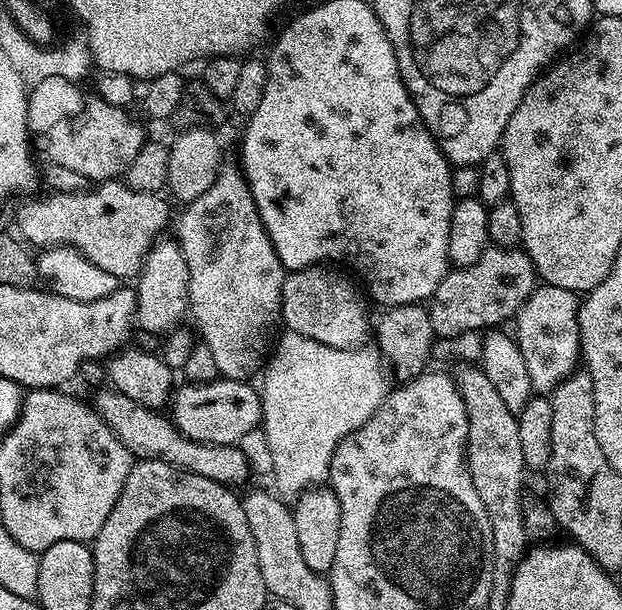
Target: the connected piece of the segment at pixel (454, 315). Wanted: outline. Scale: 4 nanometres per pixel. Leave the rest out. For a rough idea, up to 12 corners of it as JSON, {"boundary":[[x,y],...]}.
{"boundary":[[492,246],[449,269],[426,309],[437,339],[515,319],[530,256]]}

